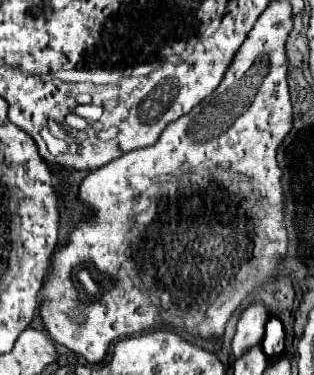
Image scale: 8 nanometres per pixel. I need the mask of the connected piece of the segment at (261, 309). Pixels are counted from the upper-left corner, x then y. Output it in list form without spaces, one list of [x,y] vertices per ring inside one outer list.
[[[252,302],[248,308],[240,312],[240,320],[236,326],[236,336],[232,340],[232,354],[238,358],[250,346],[258,344],[264,336],[264,324],[268,320],[268,308],[264,302]]]

